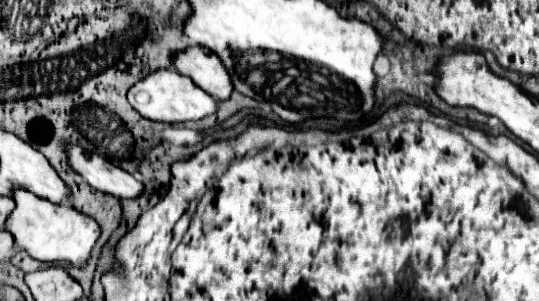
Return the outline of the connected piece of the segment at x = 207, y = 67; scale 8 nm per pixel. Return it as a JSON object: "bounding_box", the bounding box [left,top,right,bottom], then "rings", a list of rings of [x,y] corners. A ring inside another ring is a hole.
{"bounding_box":[174,47,234,101],"rings":[[[188,47],[184,53],[178,53],[178,57],[174,57],[174,67],[196,81],[200,89],[212,93],[212,97],[220,101],[230,99],[234,91],[228,69],[216,53],[210,53],[210,49]]]}

